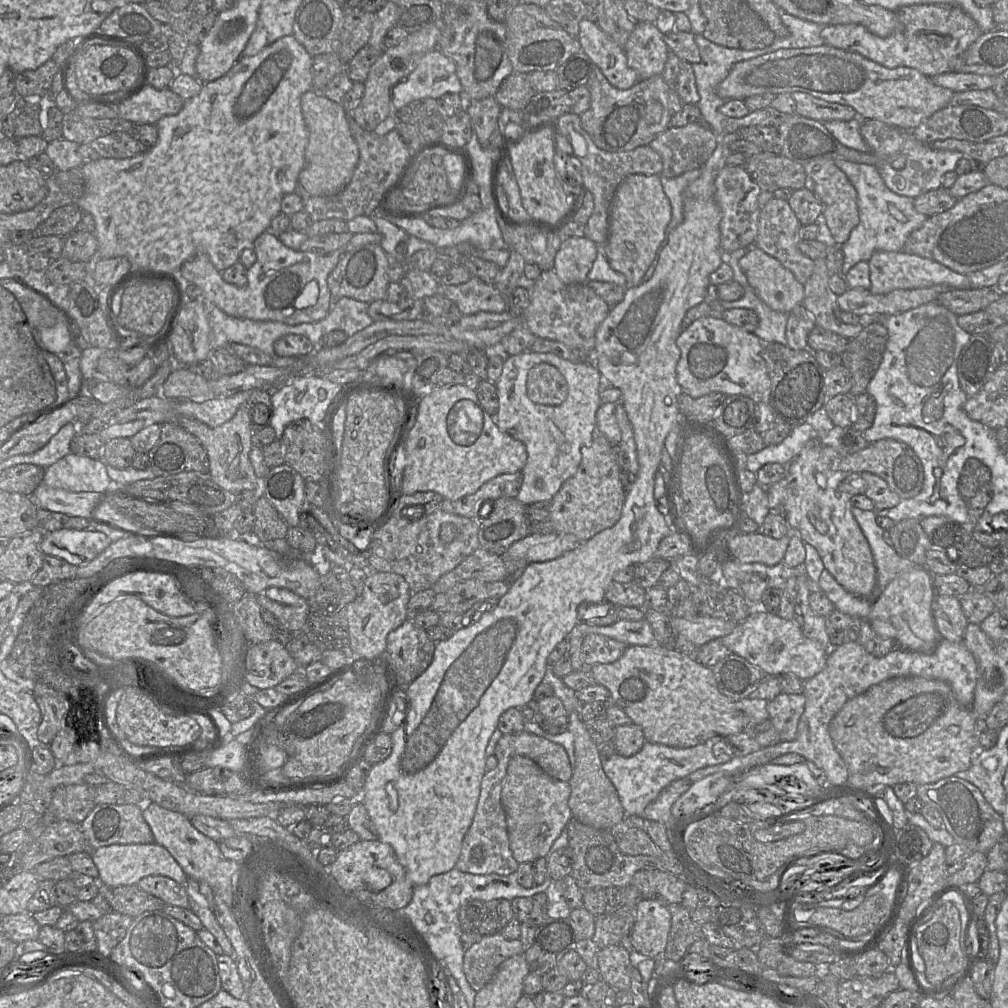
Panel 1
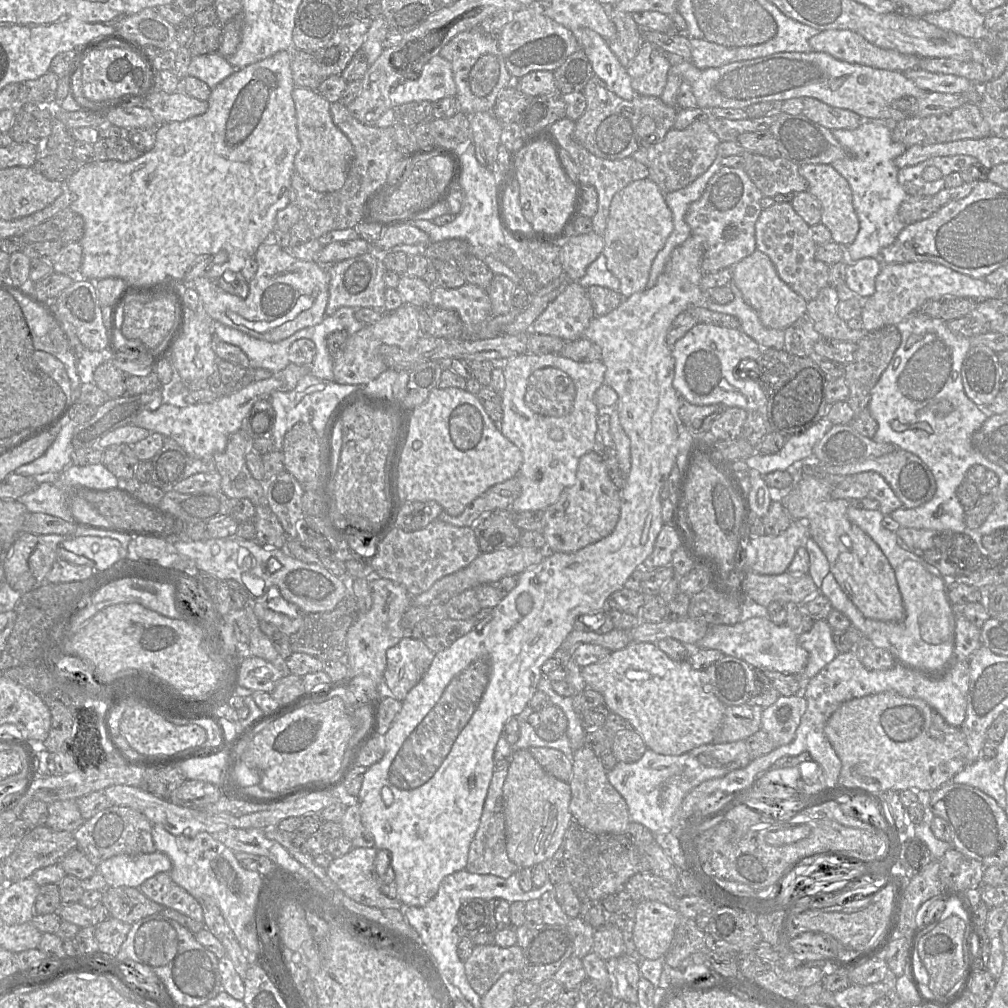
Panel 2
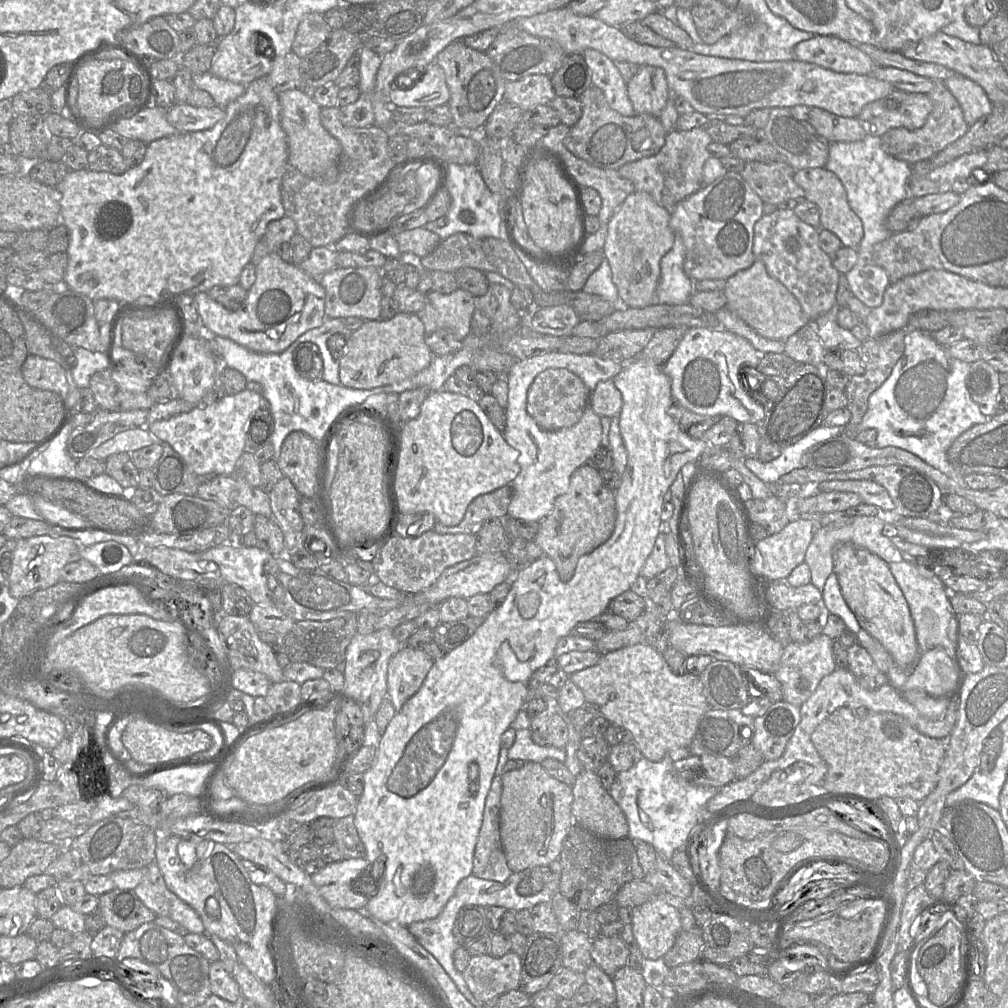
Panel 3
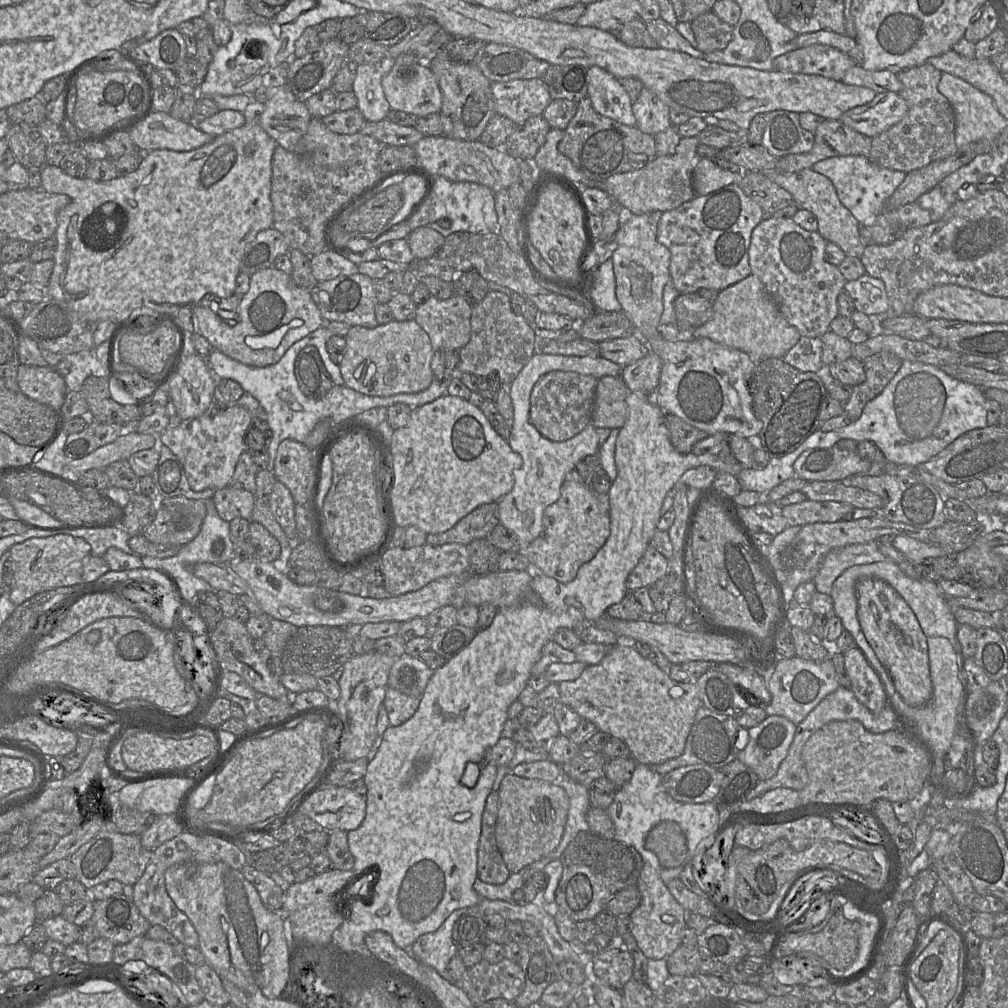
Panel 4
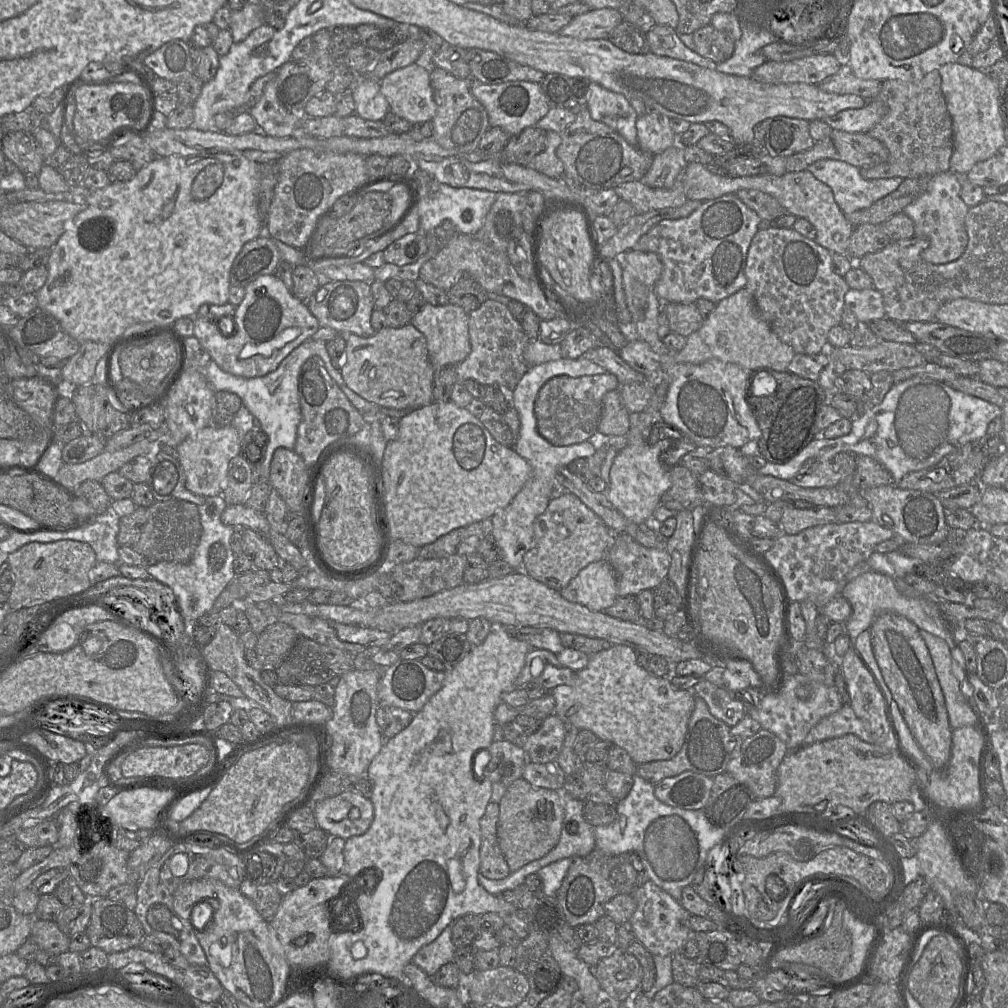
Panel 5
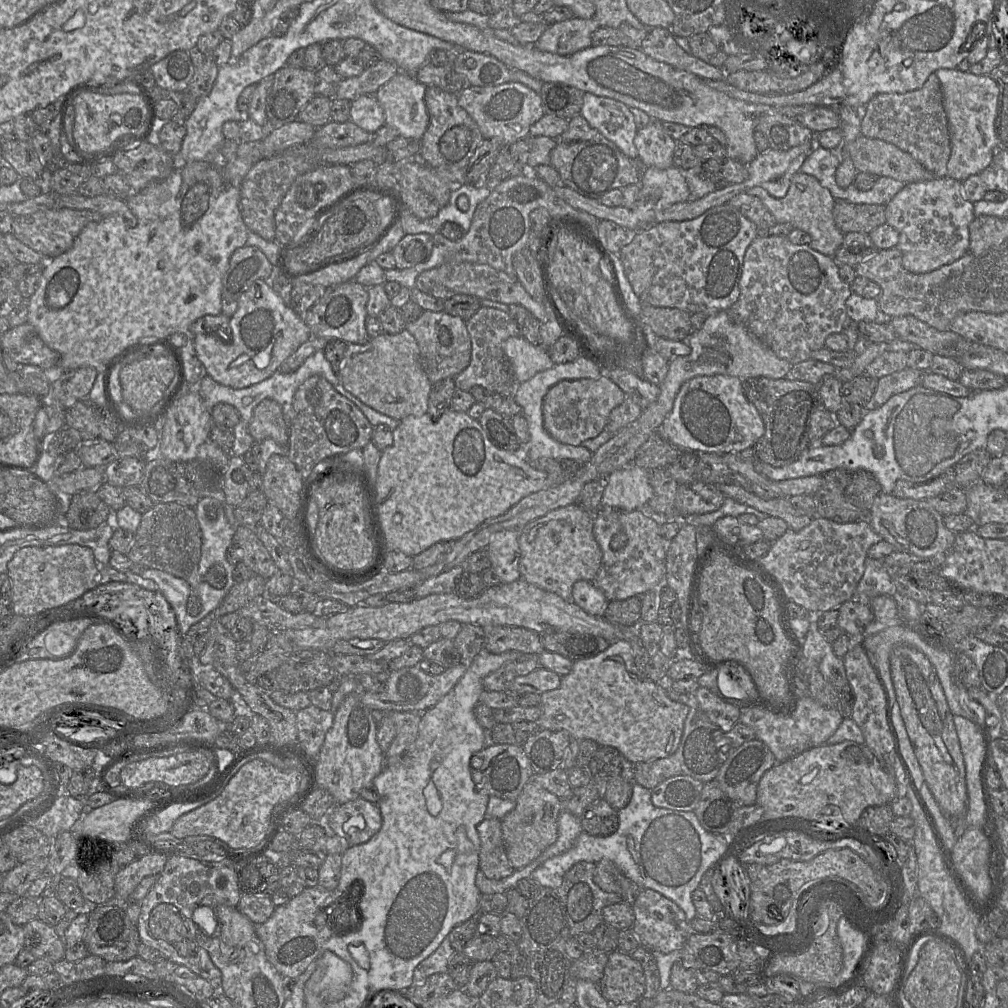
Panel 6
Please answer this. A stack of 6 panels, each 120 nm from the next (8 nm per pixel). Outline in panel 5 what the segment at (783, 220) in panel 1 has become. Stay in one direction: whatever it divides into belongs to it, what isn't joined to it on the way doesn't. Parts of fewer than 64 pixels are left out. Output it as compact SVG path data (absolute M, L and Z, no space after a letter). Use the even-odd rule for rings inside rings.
M763 224L751 241L745 275L746 288L754 298L758 313L779 339L793 348L795 354L815 355L827 350L828 332L840 324L844 296L850 289L844 278L833 272L830 251L792 227L778 228Z

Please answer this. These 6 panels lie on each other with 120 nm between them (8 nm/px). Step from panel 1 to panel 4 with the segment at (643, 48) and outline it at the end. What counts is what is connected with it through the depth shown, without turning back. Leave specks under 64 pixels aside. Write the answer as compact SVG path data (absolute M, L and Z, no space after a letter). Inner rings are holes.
M645 87L638 99L633 102L632 111L636 118L636 126L643 133L656 136L672 125L670 107Z

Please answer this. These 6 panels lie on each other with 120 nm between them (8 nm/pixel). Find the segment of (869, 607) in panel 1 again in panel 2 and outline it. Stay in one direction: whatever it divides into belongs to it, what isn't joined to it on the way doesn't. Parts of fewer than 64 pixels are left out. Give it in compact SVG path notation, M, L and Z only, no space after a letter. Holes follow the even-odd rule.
M849 506L848 519L861 528L879 546L895 571L902 596L905 615L897 622L865 618L830 573L829 562L818 544L809 536L805 548L809 555L809 572L819 592L831 603L834 610L844 614L864 636L878 647L888 650L898 663L942 679L955 662L955 608L950 603L946 583L948 579L929 573L918 563L919 556L909 549L897 536L882 526L884 515L879 510L858 509Z

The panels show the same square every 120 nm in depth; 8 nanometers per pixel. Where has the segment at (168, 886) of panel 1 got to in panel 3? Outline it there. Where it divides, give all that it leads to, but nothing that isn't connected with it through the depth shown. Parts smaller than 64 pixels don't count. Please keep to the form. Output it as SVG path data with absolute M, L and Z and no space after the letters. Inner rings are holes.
M155 861L143 869L143 878L134 889L142 903L157 916L164 916L179 923L188 933L205 933L197 912L171 892Z

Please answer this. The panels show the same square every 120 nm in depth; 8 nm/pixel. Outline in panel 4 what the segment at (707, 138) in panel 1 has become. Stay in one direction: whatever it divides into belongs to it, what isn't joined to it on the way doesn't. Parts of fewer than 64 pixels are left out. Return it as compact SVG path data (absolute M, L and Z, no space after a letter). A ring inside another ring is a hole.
M698 136L682 137L672 155L656 157L639 170L612 175L595 187L609 194L628 215L662 214L678 208L696 196L692 175L701 160L696 151L699 144Z

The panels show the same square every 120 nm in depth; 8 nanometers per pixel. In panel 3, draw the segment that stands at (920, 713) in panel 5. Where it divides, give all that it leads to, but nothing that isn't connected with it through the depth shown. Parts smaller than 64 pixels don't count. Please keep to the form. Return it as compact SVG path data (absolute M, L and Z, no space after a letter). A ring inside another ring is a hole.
M849 543L835 548L833 563L843 598L860 627L886 648L899 667L911 669L919 657L914 622L888 564L867 549Z

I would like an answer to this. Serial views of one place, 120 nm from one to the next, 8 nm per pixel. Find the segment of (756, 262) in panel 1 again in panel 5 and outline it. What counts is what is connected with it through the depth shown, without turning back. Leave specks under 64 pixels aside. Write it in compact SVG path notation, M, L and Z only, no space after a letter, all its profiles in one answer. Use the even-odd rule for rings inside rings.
M745 287L716 304L701 328L686 338L685 347L675 359L680 363L701 364L715 358L737 364L748 372L761 369L784 372L794 355L793 348L781 341L760 316L751 292Z

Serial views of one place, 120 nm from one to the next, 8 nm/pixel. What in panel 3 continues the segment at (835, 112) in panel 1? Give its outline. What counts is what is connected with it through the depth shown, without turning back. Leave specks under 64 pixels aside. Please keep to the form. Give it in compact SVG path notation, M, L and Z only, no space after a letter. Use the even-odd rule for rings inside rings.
M811 108L808 121L830 143L859 141L867 135L857 118L838 116L822 108Z

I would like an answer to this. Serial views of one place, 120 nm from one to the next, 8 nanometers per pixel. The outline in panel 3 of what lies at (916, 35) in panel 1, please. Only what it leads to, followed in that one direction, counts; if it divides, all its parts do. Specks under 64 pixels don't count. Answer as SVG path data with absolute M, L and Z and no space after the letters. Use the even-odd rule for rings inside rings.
M815 35L794 48L794 59L809 62L839 73L870 74L876 66L872 59L849 42L835 36Z

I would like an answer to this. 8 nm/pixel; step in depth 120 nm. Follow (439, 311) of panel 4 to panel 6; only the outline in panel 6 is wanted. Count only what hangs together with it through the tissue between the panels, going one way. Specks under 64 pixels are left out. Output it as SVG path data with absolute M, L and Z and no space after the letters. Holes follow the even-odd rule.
M423 310L420 317L407 323L405 329L415 338L419 347L421 366L432 384L452 378L465 370L471 360L471 339L466 328L466 322L445 311L432 312Z

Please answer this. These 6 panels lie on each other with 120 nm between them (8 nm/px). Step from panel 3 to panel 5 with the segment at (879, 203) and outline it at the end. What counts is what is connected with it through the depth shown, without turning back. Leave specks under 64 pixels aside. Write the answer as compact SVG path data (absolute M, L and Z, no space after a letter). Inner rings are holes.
M821 159L809 165L806 169L816 179L829 186L833 192L834 199L844 214L849 214L861 209L870 207L879 199L887 196L903 182L901 177L864 179L861 176L860 168L847 162L834 159Z

